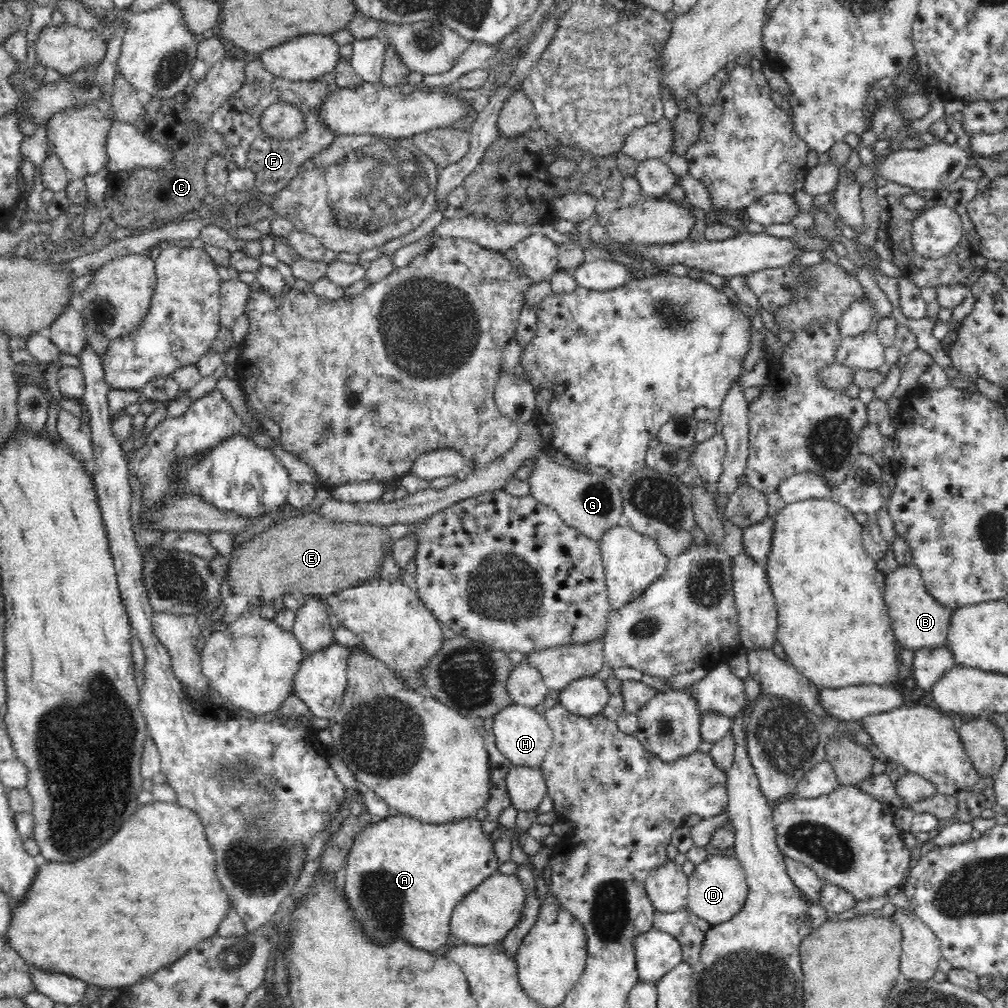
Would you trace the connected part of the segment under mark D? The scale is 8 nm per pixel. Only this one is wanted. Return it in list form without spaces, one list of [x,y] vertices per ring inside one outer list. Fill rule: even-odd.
[[[710,854],[706,861],[696,866],[696,871],[689,876],[688,884],[689,894],[686,908],[708,921],[712,927],[736,916],[745,905],[749,893],[745,871],[735,856]]]

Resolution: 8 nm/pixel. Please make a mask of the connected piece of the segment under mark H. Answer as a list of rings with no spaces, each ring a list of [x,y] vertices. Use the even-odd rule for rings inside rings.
[[[510,704],[495,714],[493,729],[498,750],[516,766],[540,768],[553,743],[553,733],[544,716],[519,704]]]

